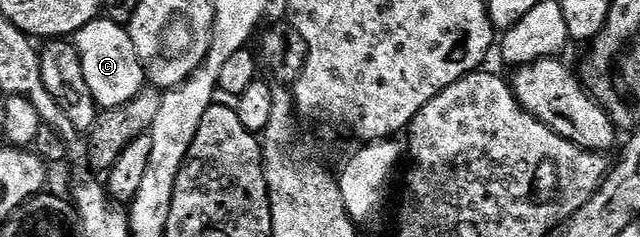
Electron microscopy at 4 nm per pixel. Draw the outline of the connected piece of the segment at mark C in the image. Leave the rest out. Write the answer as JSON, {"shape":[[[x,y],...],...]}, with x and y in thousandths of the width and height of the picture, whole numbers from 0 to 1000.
{"shape":[[[156,76],[134,101],[127,131],[117,139],[114,169],[130,245],[133,338],[139,346],[142,409],[156,460],[186,456],[223,384],[223,266],[217,257],[217,232],[205,173],[205,139],[194,105],[178,101],[172,76]]]}

